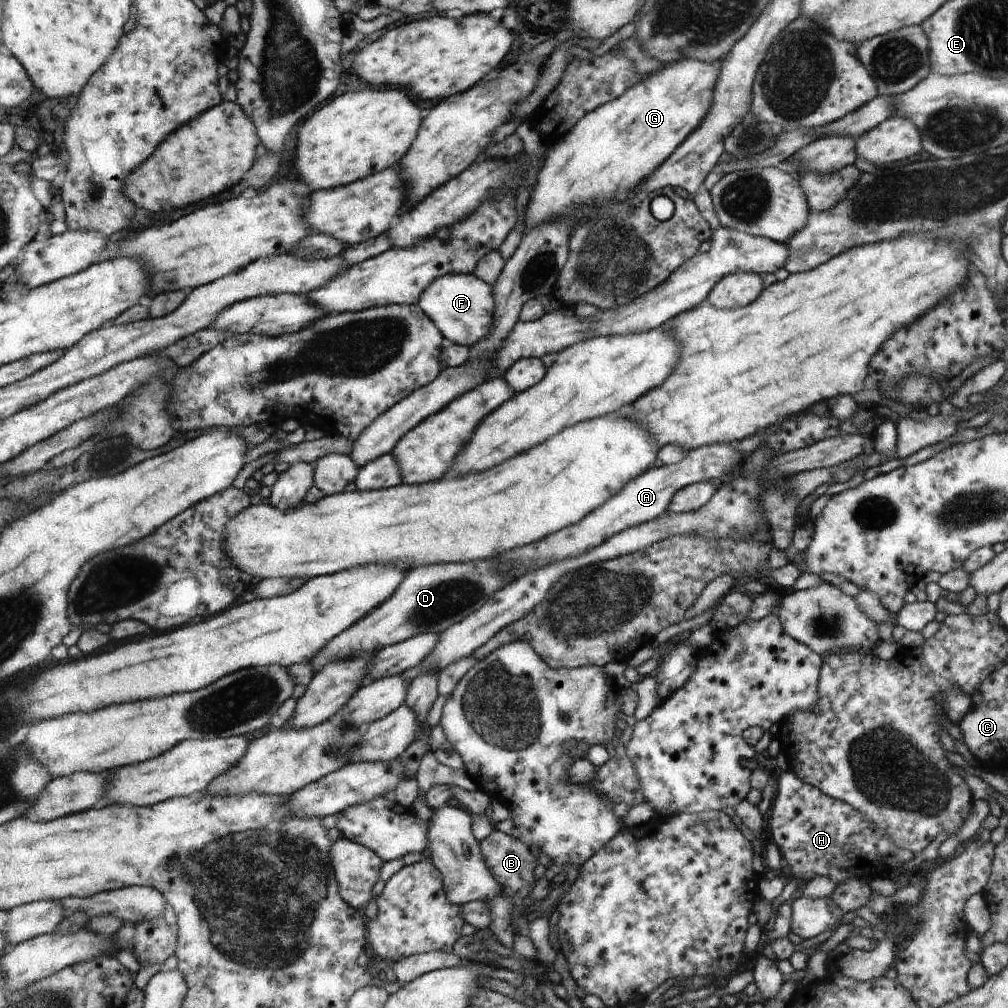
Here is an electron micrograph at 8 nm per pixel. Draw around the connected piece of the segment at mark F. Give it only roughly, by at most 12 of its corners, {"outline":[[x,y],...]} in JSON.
{"outline":[[472,273],[430,283],[416,304],[454,345],[472,348],[496,315]]}

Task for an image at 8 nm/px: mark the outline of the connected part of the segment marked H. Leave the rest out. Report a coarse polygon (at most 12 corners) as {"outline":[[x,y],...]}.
{"outline":[[778,778],[773,842],[803,879],[853,878],[844,858],[899,848],[858,810]]}

